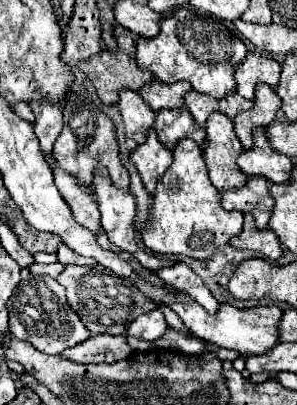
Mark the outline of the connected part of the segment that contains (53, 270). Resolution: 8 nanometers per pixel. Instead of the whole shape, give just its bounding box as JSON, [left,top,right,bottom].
[29,261,63,277]

